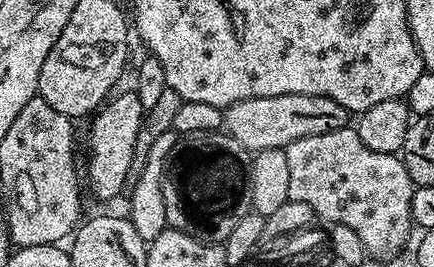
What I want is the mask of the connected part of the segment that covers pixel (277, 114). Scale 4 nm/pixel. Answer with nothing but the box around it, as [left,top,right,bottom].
[224,95,348,153]

